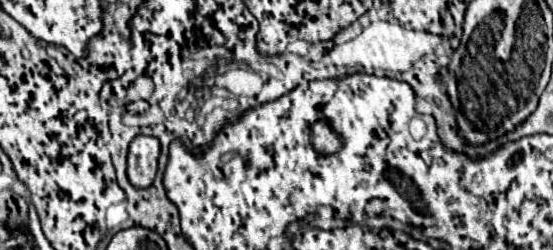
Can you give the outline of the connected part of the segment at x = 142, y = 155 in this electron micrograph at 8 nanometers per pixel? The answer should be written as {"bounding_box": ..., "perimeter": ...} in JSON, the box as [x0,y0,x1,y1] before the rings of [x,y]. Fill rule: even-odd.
{"bounding_box":[127,135,159,187],"perimeter":[[[137,135],[129,143],[127,177],[135,187],[149,187],[157,175],[159,141],[155,137]]]}

